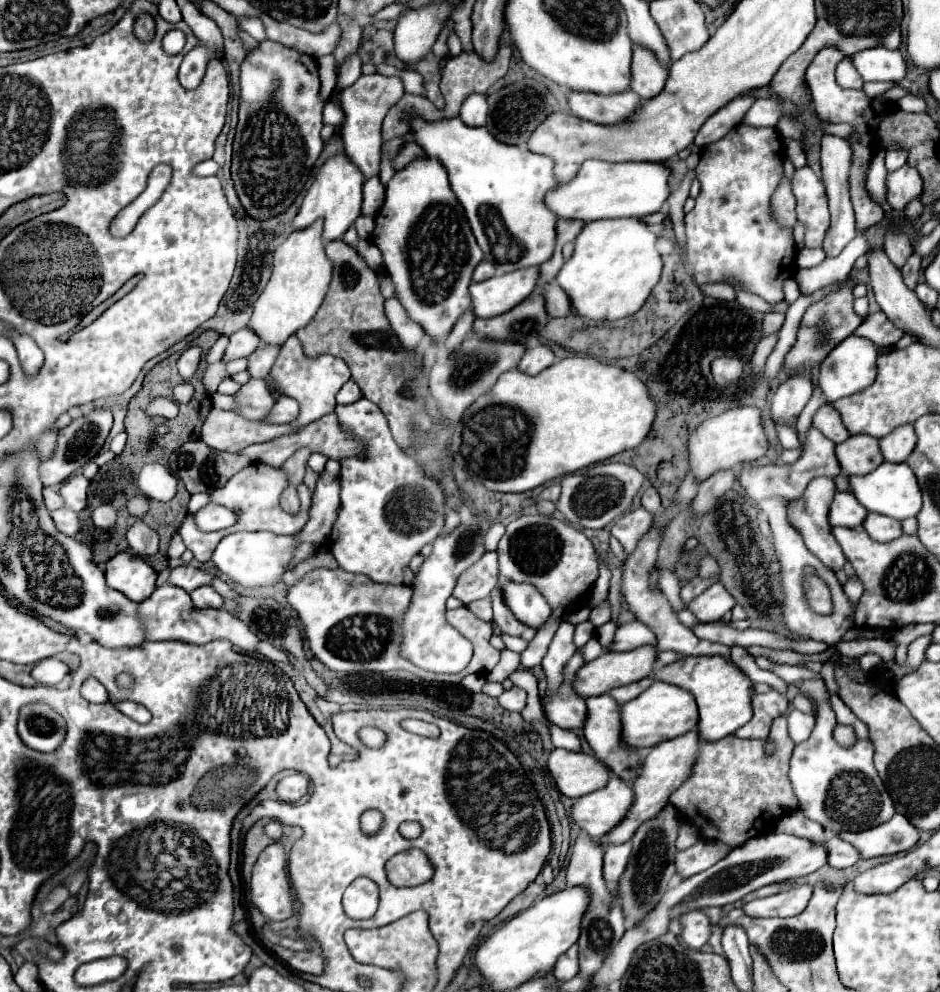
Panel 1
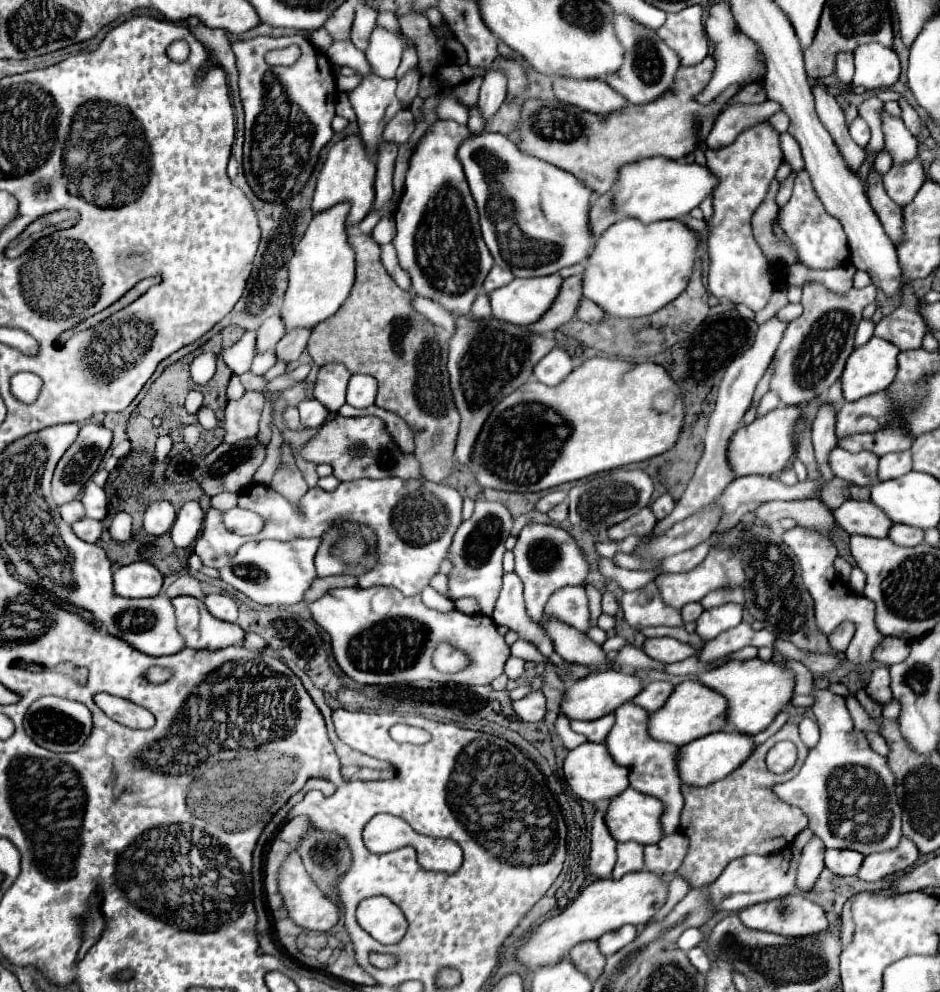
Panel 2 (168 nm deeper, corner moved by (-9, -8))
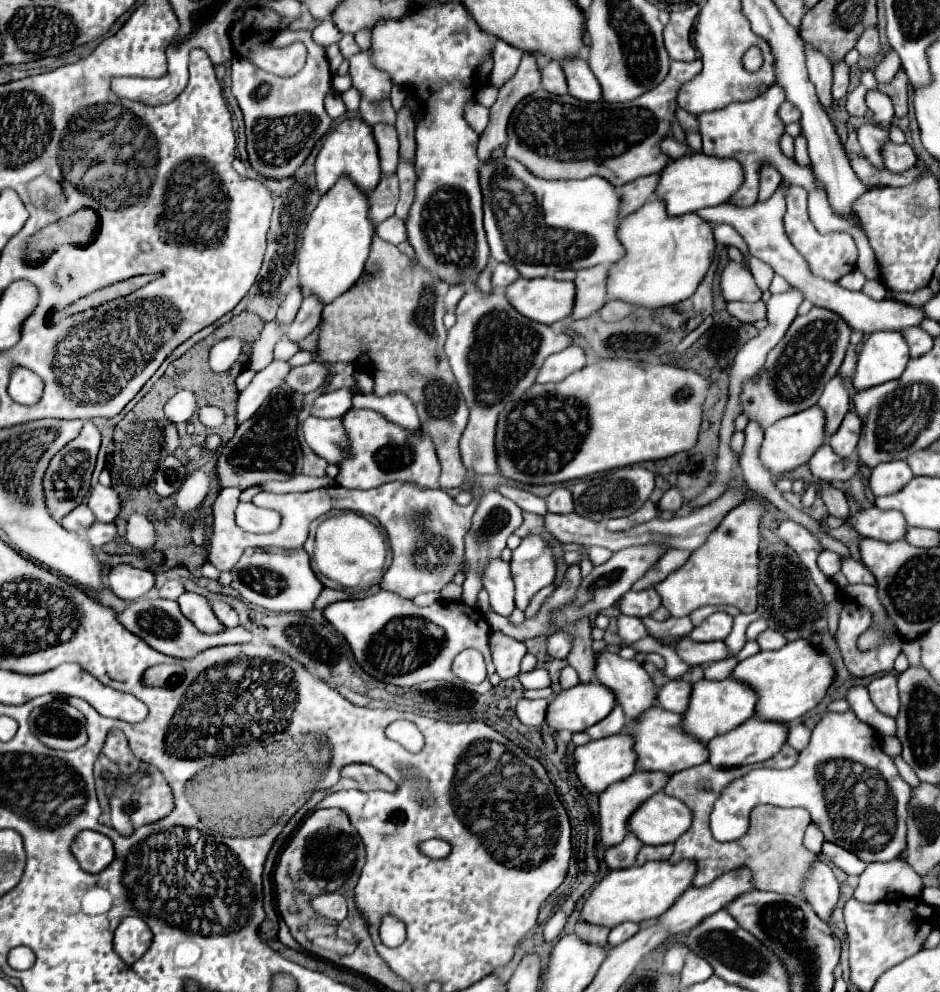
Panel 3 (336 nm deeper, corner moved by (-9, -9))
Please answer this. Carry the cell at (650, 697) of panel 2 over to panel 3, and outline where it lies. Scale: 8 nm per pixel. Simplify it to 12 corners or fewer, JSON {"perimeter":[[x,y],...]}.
{"perimeter":[[673,679],[657,693],[663,709],[683,713],[689,707],[691,683]]}

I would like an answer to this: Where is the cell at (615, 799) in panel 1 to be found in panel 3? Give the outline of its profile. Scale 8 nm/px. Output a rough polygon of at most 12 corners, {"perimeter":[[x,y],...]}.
{"perimeter":[[661,791],[631,815],[645,845],[675,843],[693,811]]}

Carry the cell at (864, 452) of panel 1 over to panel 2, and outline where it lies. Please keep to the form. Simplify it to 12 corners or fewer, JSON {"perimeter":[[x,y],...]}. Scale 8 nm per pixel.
{"perimeter":[[835,448],[829,456],[837,478],[857,486],[877,482],[879,456]]}

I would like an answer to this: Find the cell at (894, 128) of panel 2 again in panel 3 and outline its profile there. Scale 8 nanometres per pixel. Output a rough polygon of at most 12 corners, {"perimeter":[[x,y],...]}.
{"perimeter":[[867,91],[865,101],[875,123],[887,127],[893,103],[881,91]]}

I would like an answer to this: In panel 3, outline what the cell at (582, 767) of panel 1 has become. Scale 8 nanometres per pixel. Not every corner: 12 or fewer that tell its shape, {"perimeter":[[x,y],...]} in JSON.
{"perimeter":[[631,735],[575,749],[575,773],[591,793],[635,771]]}

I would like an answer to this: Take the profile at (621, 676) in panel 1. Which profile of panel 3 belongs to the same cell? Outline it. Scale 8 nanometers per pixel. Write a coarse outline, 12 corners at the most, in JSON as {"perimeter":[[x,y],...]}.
{"perimeter":[[579,683],[547,705],[547,725],[581,733],[615,707],[601,683]]}

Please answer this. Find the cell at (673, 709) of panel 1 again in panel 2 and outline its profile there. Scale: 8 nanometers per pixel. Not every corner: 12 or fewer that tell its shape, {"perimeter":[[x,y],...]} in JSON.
{"perimeter":[[697,680],[649,714],[653,740],[685,746],[725,728],[725,698]]}

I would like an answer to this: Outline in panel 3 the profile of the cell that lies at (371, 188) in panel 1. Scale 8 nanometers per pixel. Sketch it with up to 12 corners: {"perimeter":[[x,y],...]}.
{"perimeter":[[373,127],[381,173],[395,173],[399,141],[395,127]]}

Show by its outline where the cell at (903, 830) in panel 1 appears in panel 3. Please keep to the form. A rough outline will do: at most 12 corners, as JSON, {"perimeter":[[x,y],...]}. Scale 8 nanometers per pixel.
{"perimeter":[[901,859],[871,863],[853,893],[877,903],[887,891],[921,897],[921,877]]}

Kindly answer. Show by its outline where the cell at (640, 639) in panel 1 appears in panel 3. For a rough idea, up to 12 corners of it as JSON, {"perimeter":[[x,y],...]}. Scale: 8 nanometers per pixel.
{"perimeter":[[683,639],[675,651],[689,665],[731,657],[723,641]]}

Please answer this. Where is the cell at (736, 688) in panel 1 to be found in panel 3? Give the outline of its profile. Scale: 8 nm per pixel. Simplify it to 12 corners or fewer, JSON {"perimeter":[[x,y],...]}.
{"perimeter":[[799,639],[741,661],[759,717],[791,723],[823,701],[835,667]]}

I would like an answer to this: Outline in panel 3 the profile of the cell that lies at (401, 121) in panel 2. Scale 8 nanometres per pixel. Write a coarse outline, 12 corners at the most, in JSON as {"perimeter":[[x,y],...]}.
{"perimeter":[[361,99],[359,113],[369,125],[393,125],[389,99]]}

